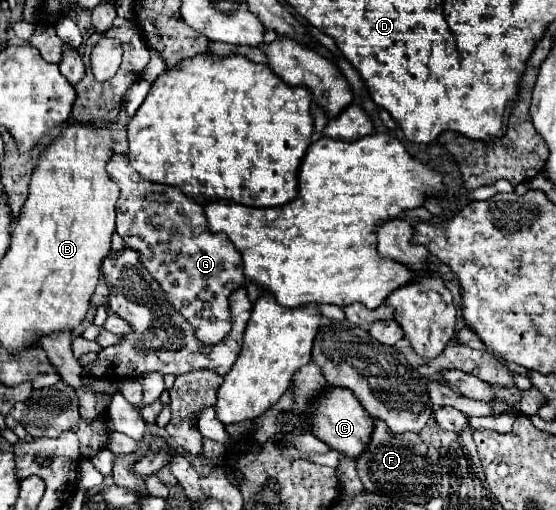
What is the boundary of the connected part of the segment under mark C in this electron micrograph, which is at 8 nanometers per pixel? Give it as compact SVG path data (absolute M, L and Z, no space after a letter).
M327 389L311 409L311 433L319 437L323 443L327 443L331 449L357 459L369 445L371 433L373 433L373 417L355 401L355 395L347 389Z

